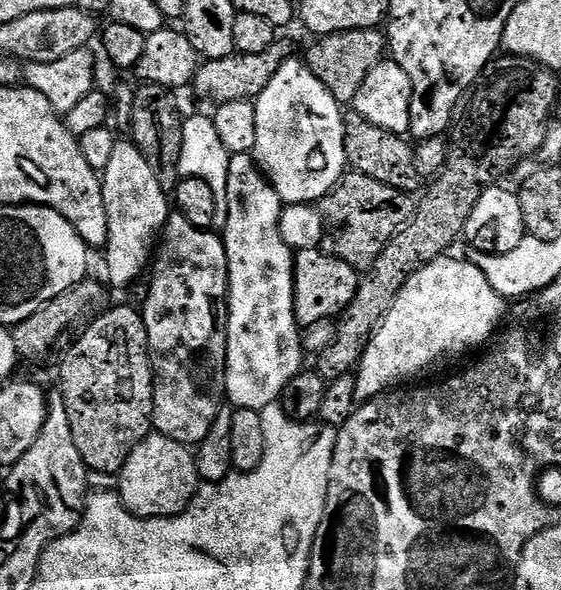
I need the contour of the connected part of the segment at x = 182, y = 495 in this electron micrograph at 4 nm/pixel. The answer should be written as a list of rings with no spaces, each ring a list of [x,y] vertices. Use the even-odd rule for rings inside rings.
[[[151,433],[130,453],[118,474],[118,494],[127,510],[140,518],[170,517],[182,512],[198,490],[197,458],[182,442]]]

